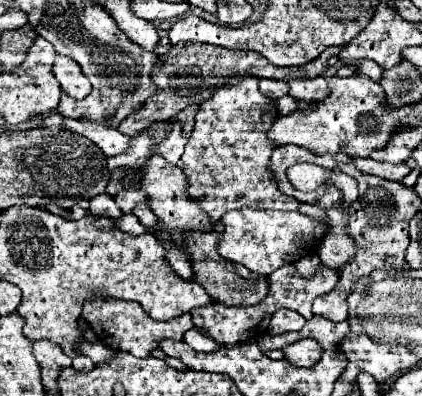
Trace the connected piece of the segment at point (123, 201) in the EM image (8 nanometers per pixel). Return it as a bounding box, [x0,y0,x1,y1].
[114,189,148,213]

